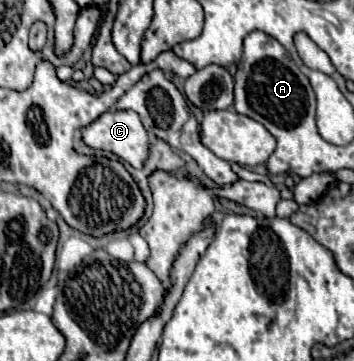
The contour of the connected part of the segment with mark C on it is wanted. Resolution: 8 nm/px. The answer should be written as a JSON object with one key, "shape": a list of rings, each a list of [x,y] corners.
{"shape":[[[108,110],[82,128],[82,140],[90,148],[108,150],[142,168],[148,156],[148,136],[140,116],[132,110]]]}

